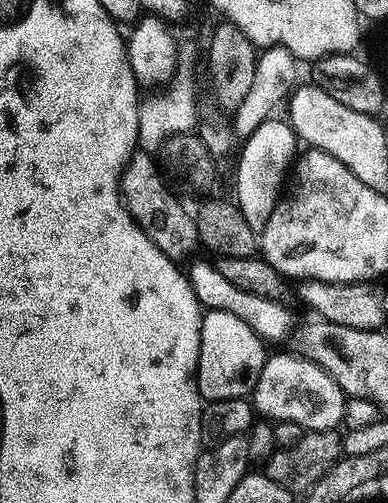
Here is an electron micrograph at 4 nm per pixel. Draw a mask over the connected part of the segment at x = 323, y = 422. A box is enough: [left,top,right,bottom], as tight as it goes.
[195,309,346,432]

